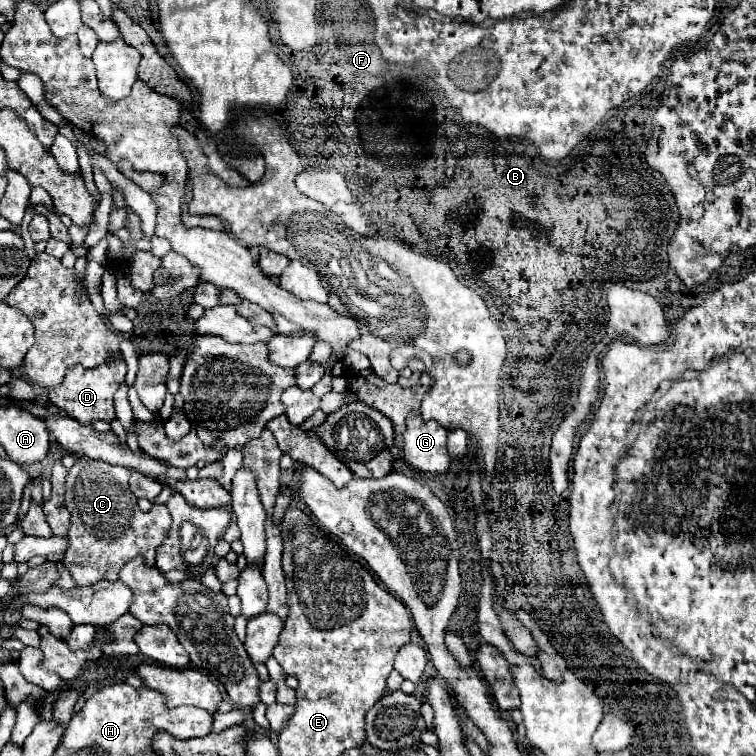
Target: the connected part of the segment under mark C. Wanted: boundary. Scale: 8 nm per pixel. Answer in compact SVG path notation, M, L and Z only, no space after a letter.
M79 457L77 463L69 469L65 481L65 505L71 513L71 527L69 527L69 551L65 553L65 567L71 571L73 579L79 585L93 585L101 579L117 581L119 569L129 561L141 555L149 565L155 565L155 551L165 541L169 531L171 515L165 505L153 505L149 513L143 513L137 507L137 497L129 491L129 469L109 465L103 461L95 461L89 457Z

